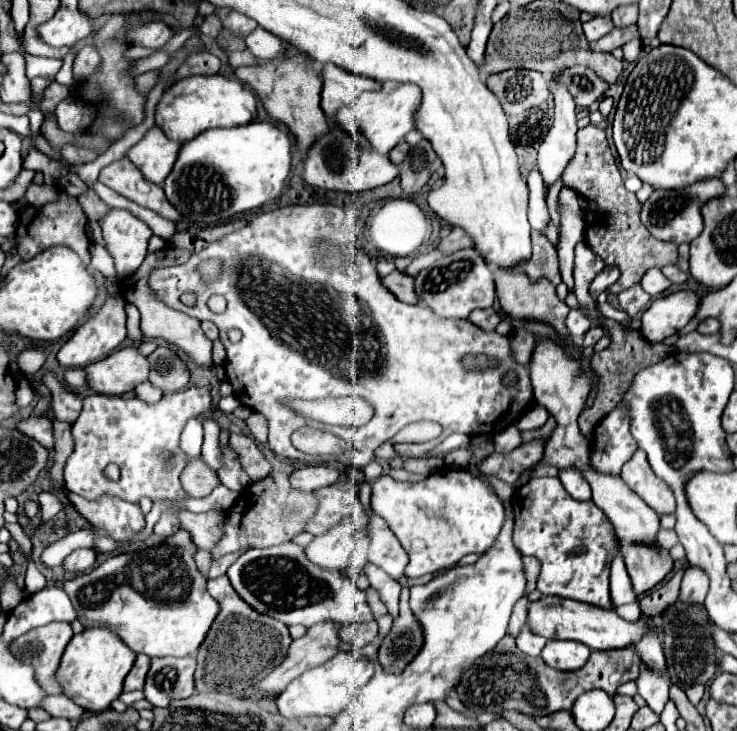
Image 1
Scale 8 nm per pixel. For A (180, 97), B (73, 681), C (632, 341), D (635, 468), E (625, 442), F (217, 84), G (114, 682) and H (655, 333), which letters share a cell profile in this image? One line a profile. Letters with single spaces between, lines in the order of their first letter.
A F
B G
C
D
E
H

